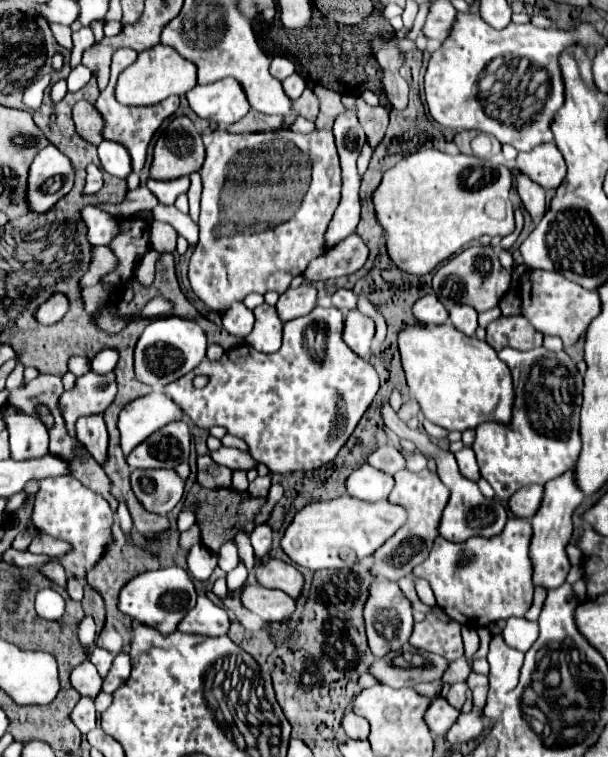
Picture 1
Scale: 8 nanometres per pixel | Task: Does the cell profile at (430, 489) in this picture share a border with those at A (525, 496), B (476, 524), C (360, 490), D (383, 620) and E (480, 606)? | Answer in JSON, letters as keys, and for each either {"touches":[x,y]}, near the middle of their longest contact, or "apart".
{"A":"apart","B":{"touches":[447,501]},"C":{"touches":[393,486]},"D":{"touches":[388,579]},"E":{"touches":[427,555]}}

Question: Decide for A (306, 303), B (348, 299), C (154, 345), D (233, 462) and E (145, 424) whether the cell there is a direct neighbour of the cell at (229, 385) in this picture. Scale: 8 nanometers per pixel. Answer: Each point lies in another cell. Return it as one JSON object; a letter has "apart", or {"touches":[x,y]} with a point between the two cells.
{"A":{"touches":[301,316]},"B":{"touches":[338,309]},"C":{"touches":[184,374]},"D":{"touches":[253,458]},"E":{"touches":[174,401]}}

